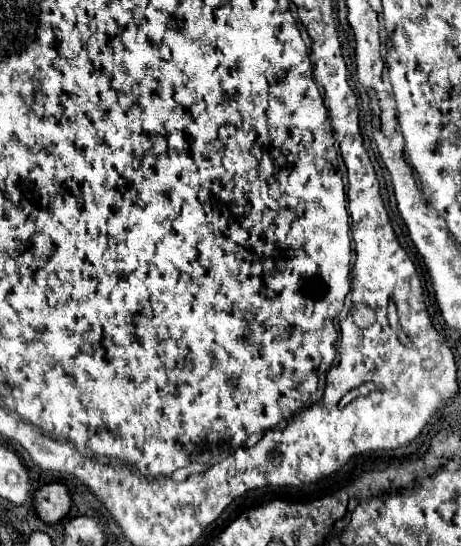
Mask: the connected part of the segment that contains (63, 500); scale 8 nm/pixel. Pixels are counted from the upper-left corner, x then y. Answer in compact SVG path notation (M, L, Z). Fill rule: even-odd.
M48 483L34 493L36 515L48 523L58 523L70 509L70 493L62 483Z

